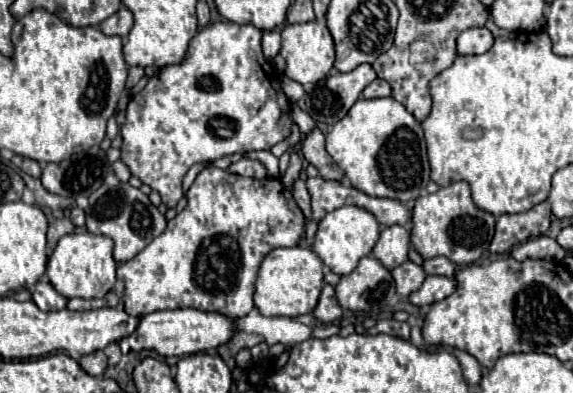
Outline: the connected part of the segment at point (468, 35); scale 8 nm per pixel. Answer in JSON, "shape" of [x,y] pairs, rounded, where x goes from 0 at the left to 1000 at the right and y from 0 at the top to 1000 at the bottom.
{"shape":[[[815,74],[798,94],[798,140],[843,140],[860,115],[853,74]]]}

